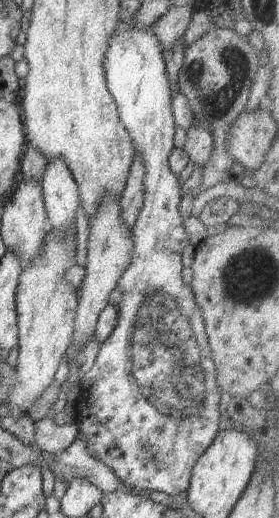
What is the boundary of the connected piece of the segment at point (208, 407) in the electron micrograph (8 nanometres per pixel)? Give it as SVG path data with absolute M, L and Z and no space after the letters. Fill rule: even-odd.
M120 17L112 36L108 39L108 48L106 49L103 64L107 82L106 86L116 101L120 120L129 132L136 147L135 158L144 161L146 196L136 224L131 228L134 243L132 260L118 281L118 286L123 291L122 300L117 305L120 311L118 324L111 332L111 335L100 345L93 367L83 377L81 395L84 394L86 396L84 406L87 407L87 415L81 415L81 417L76 418L75 423L78 425L79 435L85 439L88 452L95 459L102 461L118 477L118 480L124 488L135 487L135 489L139 489L140 491L149 492L163 491L165 495L174 496L188 491L192 469L197 458L201 457L202 453L205 453L205 450L213 443L215 437L217 437L217 432L220 430L220 413L218 407L220 404L220 395L223 391L216 382L216 367L212 358L210 345L208 344L208 337L205 333L202 311L197 305L193 290L181 280L181 270L184 268L181 263L181 254L183 249L190 243L184 228L184 219L180 214L181 187L177 175L173 173L169 165L171 152L175 148L173 146L173 134L176 124L171 113L172 90L169 89L167 70L165 70L166 56L167 53L162 48L160 39L157 39L157 36L148 27L138 24L133 20L133 17L129 20L123 20Z

